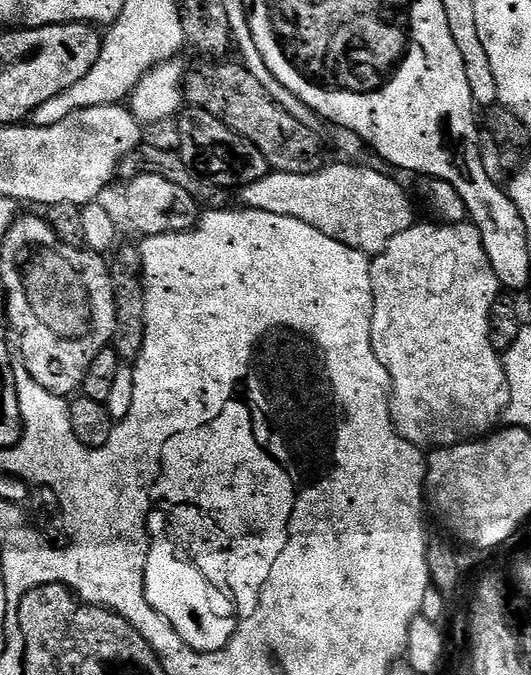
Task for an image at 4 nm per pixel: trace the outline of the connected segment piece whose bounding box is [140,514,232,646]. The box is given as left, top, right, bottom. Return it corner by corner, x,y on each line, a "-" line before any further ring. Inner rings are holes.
154,516
154,520
144,520
144,568
140,568
140,596
144,596
144,604
172,628
172,636
183,644
193,646
223,646
230,643
232,630
232,606
230,606
230,588
222,582
224,578
210,578
200,564
190,556
184,566
172,566
172,556
166,556
170,548
162,548
164,522
162,516
-
220,582
222,596
210,596
210,586

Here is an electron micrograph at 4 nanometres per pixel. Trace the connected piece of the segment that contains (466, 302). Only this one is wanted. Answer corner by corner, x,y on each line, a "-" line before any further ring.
471,222
463,224
413,223
411,228
402,230
398,238
390,238
390,242
382,251
375,253
372,265
372,285
374,286
374,318
372,319
372,345
374,354
378,354
378,362
386,366
392,379
392,425
396,433
406,442
416,445
421,450
451,448
454,444
466,444
477,438
489,435
501,423
504,409
508,406
508,379
501,353
490,346
490,306
494,306
502,289
494,274
494,266
490,266
490,258
486,258
486,246
482,246
482,234
478,234
476,225

